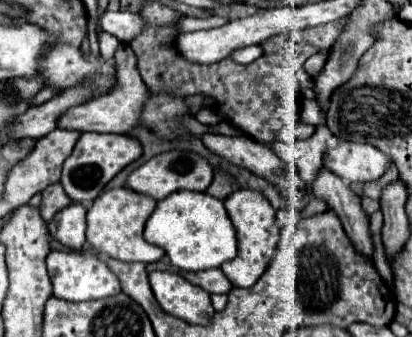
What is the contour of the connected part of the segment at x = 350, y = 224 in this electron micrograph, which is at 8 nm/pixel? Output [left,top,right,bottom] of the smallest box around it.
[312,165,374,260]

